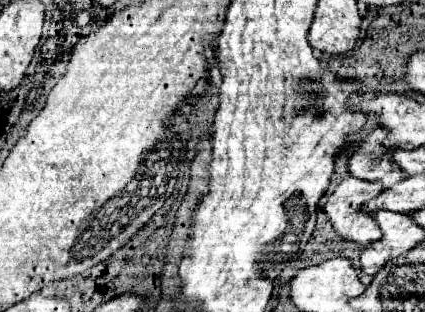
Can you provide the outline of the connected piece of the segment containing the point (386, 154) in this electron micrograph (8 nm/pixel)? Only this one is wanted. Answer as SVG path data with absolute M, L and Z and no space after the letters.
M377 128L367 136L367 142L357 146L357 150L349 158L349 172L357 178L375 182L381 180L385 188L391 188L395 182L409 178L395 162L393 154L383 146L383 138L387 130Z

